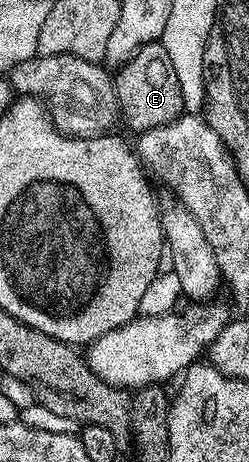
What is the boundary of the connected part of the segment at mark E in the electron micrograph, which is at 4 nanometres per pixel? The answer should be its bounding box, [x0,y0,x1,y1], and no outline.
[114,41,185,132]

